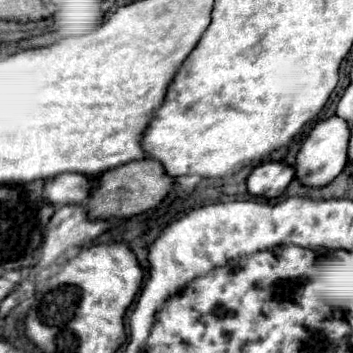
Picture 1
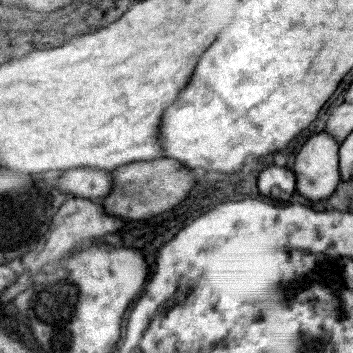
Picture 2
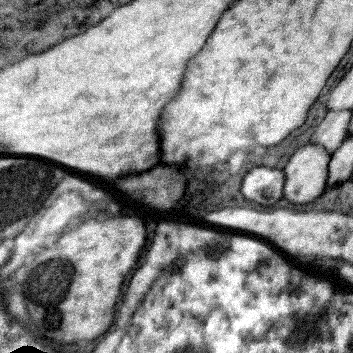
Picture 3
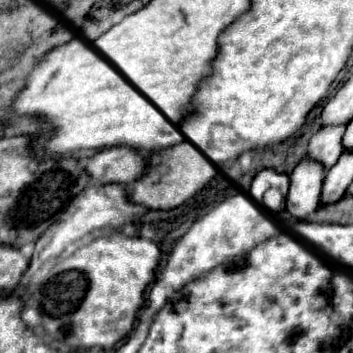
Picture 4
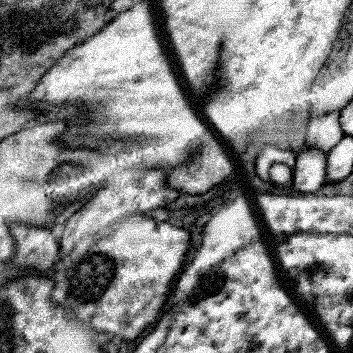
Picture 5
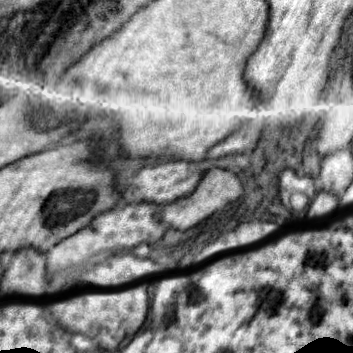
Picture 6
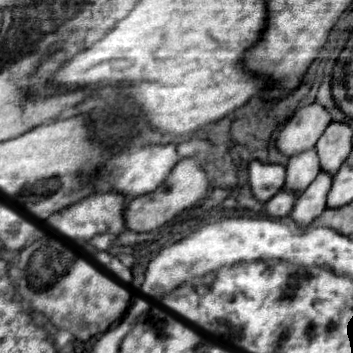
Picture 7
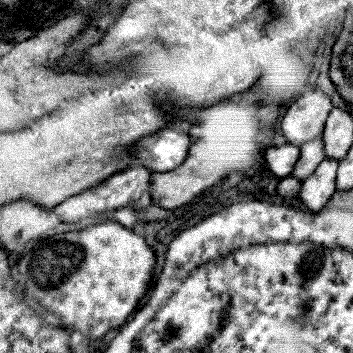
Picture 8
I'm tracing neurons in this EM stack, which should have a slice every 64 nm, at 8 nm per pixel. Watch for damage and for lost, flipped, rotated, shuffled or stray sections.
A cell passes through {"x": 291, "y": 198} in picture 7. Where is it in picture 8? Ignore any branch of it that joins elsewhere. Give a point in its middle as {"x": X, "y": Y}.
{"x": 290, "y": 187}

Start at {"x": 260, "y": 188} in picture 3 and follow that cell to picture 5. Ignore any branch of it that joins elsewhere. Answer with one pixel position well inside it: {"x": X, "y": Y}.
{"x": 271, "y": 155}

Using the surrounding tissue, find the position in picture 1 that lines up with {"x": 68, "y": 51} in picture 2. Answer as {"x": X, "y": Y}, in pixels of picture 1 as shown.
{"x": 57, "y": 53}

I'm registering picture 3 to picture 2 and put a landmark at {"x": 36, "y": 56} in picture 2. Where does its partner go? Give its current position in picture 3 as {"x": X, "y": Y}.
{"x": 24, "y": 57}

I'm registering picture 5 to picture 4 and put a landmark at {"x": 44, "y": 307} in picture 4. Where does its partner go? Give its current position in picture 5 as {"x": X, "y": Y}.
{"x": 71, "y": 293}

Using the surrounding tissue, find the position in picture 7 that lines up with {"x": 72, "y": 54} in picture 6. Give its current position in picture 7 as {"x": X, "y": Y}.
{"x": 58, "y": 49}

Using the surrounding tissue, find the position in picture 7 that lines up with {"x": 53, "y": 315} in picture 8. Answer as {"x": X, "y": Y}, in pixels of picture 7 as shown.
{"x": 44, "y": 314}

